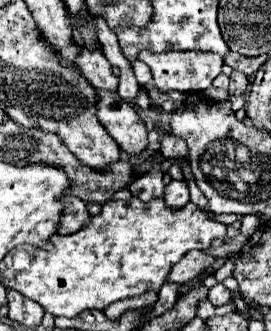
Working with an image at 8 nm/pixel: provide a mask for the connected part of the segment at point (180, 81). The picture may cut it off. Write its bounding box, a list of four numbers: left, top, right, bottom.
[137,50,223,94]

